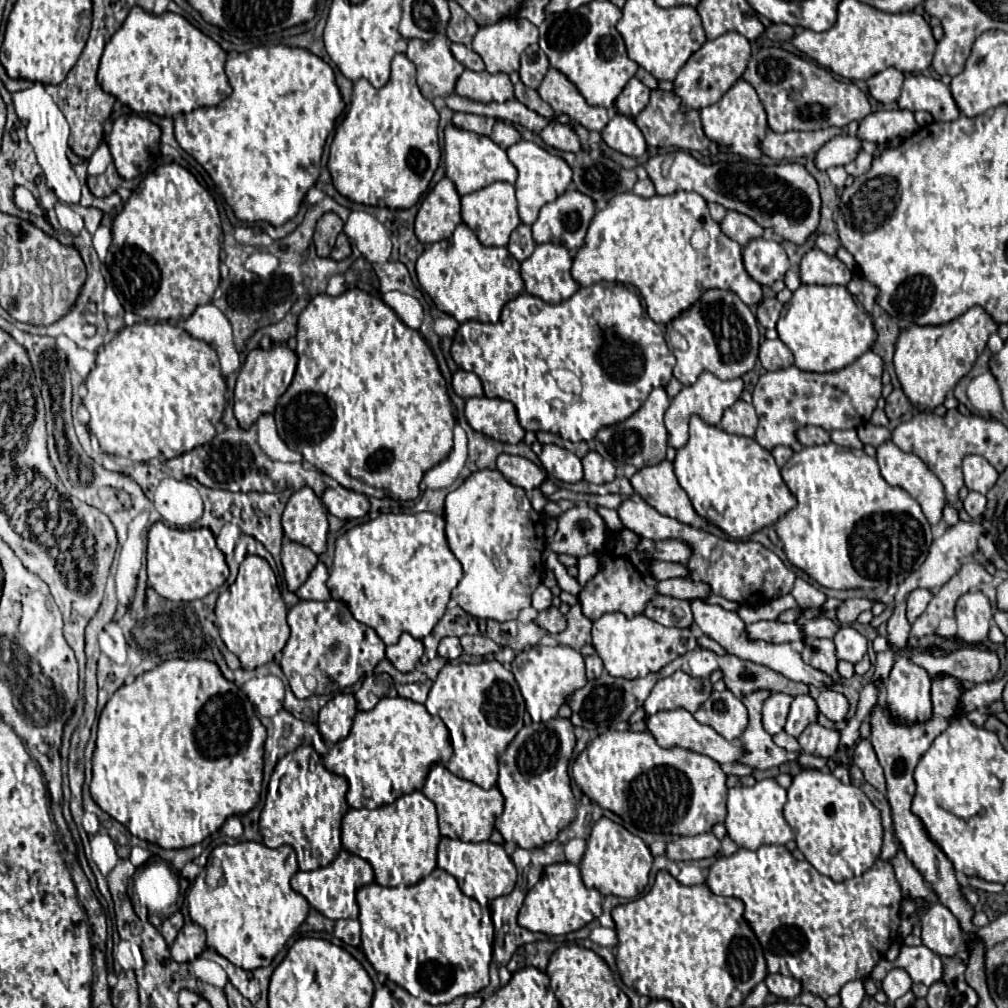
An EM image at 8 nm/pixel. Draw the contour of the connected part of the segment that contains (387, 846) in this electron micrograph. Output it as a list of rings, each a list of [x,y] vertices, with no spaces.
[[[421,791],[403,795],[399,801],[373,811],[349,809],[341,827],[343,849],[369,861],[379,885],[389,885],[389,879],[403,879],[411,885],[411,881],[427,877],[437,867],[439,839],[435,805]]]

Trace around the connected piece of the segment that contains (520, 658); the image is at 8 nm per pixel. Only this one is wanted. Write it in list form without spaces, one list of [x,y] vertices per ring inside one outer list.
[[[531,647],[515,655],[511,663],[511,673],[515,675],[519,689],[523,693],[527,711],[533,721],[549,721],[557,715],[557,709],[565,703],[565,695],[583,687],[587,683],[583,655],[571,647]]]

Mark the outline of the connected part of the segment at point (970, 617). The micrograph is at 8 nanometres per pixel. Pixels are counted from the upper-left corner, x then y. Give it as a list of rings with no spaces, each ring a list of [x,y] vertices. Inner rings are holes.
[[[981,591],[965,593],[957,601],[955,609],[957,619],[957,635],[967,643],[981,643],[989,639],[989,627],[993,619],[993,611],[987,595]]]

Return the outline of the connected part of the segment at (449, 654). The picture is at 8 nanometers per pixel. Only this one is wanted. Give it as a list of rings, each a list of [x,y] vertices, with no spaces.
[[[445,637],[445,639],[441,639],[441,643],[439,643],[439,655],[443,659],[451,659],[453,661],[461,653],[463,651],[461,651],[461,645],[459,645],[459,637]]]

